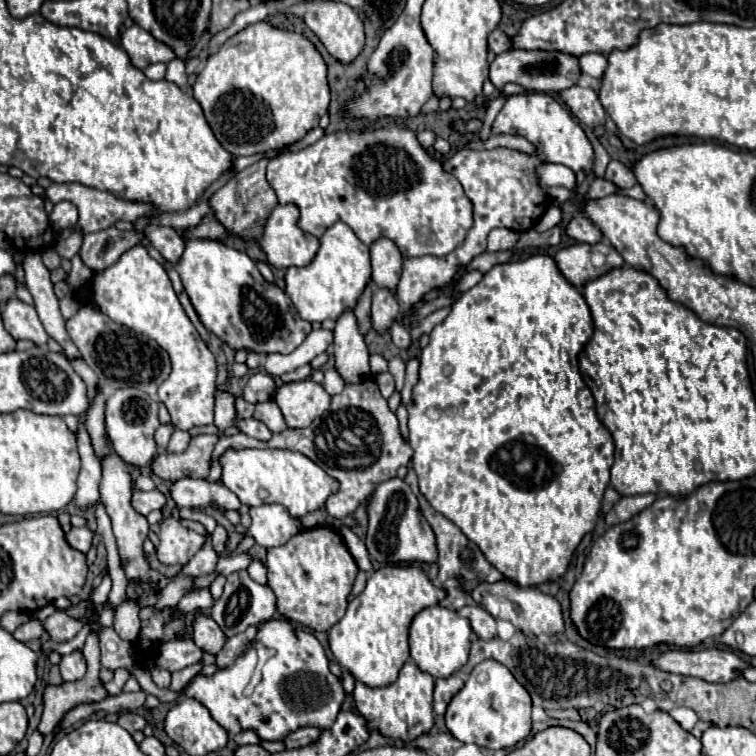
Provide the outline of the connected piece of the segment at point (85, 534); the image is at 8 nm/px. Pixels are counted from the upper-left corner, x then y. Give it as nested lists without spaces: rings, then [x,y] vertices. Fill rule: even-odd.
[[[72,527],[66,535],[68,543],[78,549],[78,551],[84,551],[88,553],[90,547],[92,547],[92,539],[94,539],[94,533],[88,529],[88,527]]]

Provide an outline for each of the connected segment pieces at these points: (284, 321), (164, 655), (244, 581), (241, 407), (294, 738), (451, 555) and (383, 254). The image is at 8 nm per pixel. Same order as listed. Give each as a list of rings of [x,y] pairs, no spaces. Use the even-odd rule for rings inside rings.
[[[192,239],[186,241],[186,251],[174,267],[202,325],[234,351],[248,349],[260,355],[288,355],[312,331],[312,325],[296,315],[296,307],[292,307],[286,291],[268,283],[244,251],[220,241]]]
[[[182,639],[182,641],[170,641],[170,643],[162,643],[158,647],[158,653],[154,657],[156,665],[168,671],[182,671],[188,665],[194,665],[200,661],[202,651],[194,645],[194,641],[190,639]]]
[[[236,571],[236,573],[228,575],[226,585],[224,585],[224,593],[216,601],[216,605],[212,607],[212,619],[220,625],[220,629],[226,633],[226,637],[234,637],[250,625],[266,623],[268,619],[274,617],[274,613],[276,613],[274,591],[268,585],[260,585],[260,583],[252,581],[246,571]]]
[[[238,397],[234,405],[236,405],[236,417],[238,417],[238,419],[248,419],[248,417],[252,417],[254,407],[252,407],[250,403],[246,403],[242,397]]]
[[[304,727],[304,729],[298,729],[296,733],[290,733],[284,743],[286,743],[286,749],[298,749],[298,747],[306,747],[310,743],[314,743],[318,737],[320,737],[320,731],[318,727]]]
[[[408,467],[408,475],[404,479],[410,489],[414,491],[414,495],[418,497],[420,501],[420,509],[422,509],[422,515],[428,519],[428,523],[432,525],[434,529],[434,535],[436,535],[436,545],[438,545],[438,579],[444,583],[446,579],[456,579],[458,581],[458,587],[464,591],[464,593],[472,593],[472,587],[476,587],[476,583],[494,583],[494,581],[504,581],[506,577],[486,561],[486,557],[482,555],[480,547],[476,543],[472,543],[452,521],[448,521],[442,513],[434,511],[430,507],[430,503],[426,501],[426,497],[418,491],[418,481],[416,481],[416,473],[412,467]]]
[[[378,239],[370,247],[372,255],[372,281],[376,287],[384,287],[396,295],[396,283],[400,281],[402,255],[390,239]]]

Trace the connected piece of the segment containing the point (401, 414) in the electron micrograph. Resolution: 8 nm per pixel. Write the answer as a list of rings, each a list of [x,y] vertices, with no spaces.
[[[402,403],[399,405],[398,409],[395,412],[398,421],[399,421],[399,429],[402,436],[408,440],[409,430],[408,430],[408,410],[405,405]]]

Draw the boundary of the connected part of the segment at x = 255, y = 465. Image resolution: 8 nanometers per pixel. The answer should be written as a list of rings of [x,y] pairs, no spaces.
[[[228,449],[222,457],[222,483],[250,507],[284,505],[290,517],[300,519],[312,511],[324,509],[326,499],[338,491],[336,479],[302,453],[282,449]]]

